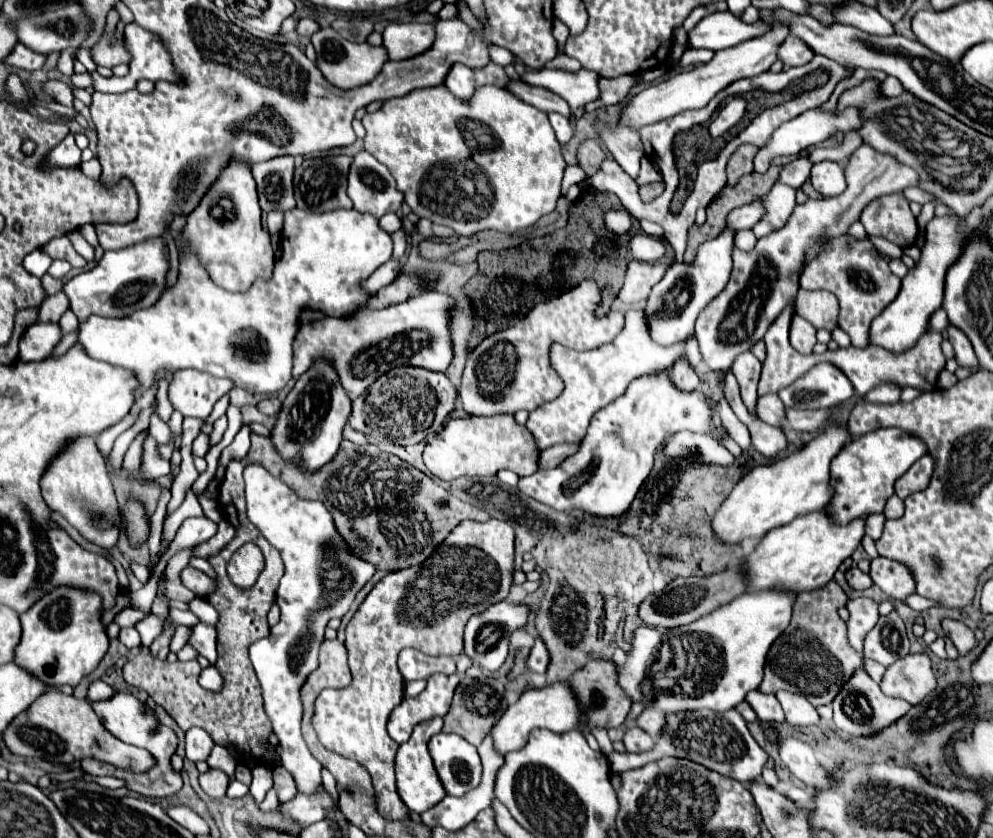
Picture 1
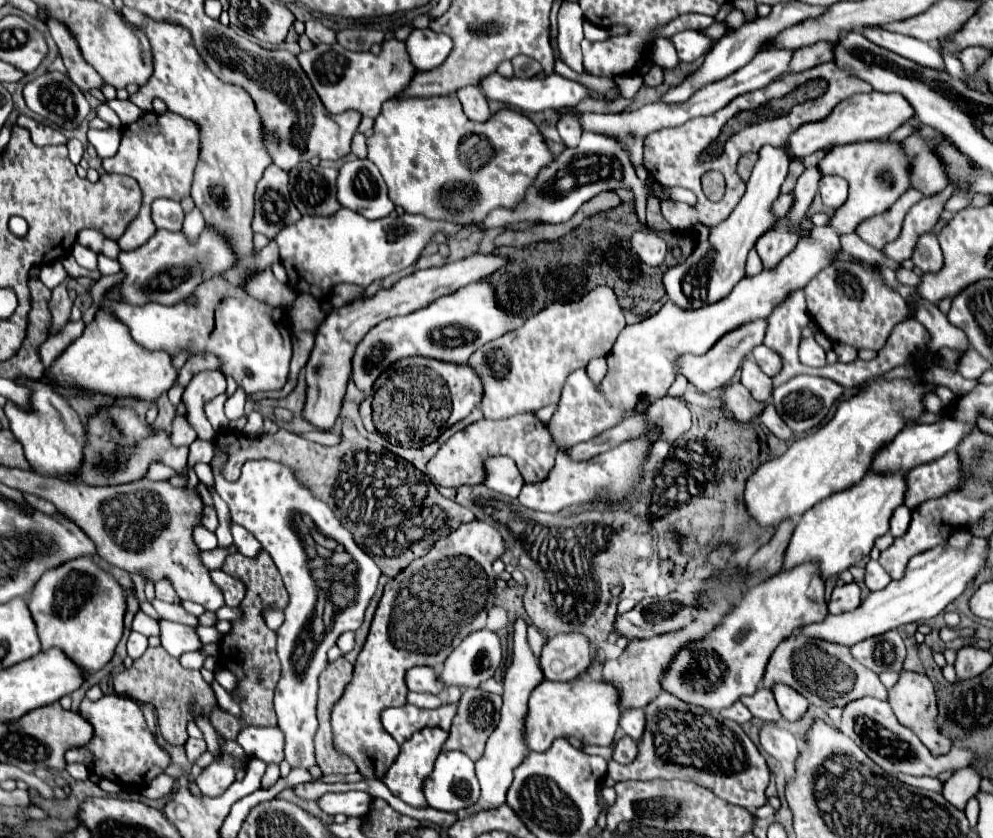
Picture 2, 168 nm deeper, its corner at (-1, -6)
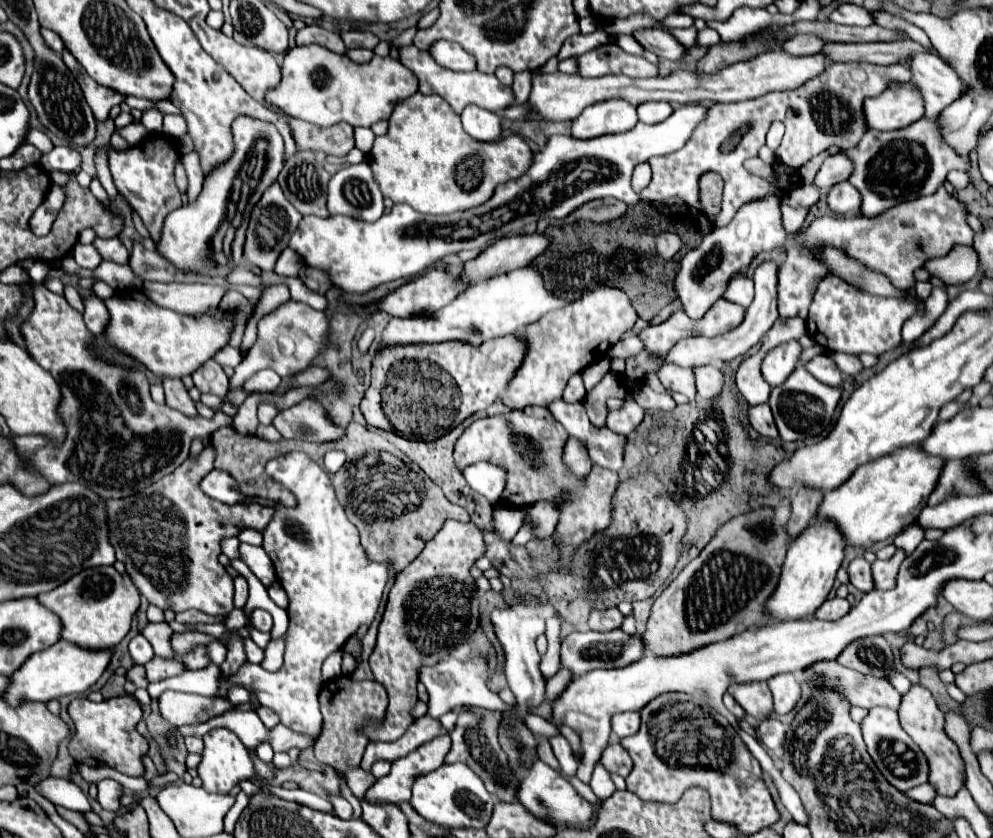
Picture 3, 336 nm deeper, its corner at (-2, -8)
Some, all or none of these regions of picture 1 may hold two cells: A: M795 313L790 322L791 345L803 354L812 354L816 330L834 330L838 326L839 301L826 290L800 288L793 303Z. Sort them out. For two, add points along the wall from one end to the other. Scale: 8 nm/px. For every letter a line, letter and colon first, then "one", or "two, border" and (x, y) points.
A: two, border (795, 313), (803, 316), (816, 329)

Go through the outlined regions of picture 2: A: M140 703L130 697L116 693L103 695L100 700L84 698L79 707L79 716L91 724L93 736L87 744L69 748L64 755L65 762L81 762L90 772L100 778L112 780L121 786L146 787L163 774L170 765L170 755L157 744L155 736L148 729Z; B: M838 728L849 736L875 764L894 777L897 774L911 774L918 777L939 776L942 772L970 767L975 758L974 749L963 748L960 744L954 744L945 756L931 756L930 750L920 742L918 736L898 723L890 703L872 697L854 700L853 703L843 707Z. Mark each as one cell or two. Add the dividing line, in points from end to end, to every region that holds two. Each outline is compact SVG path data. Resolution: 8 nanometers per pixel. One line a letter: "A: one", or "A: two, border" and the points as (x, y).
A: one
B: one

